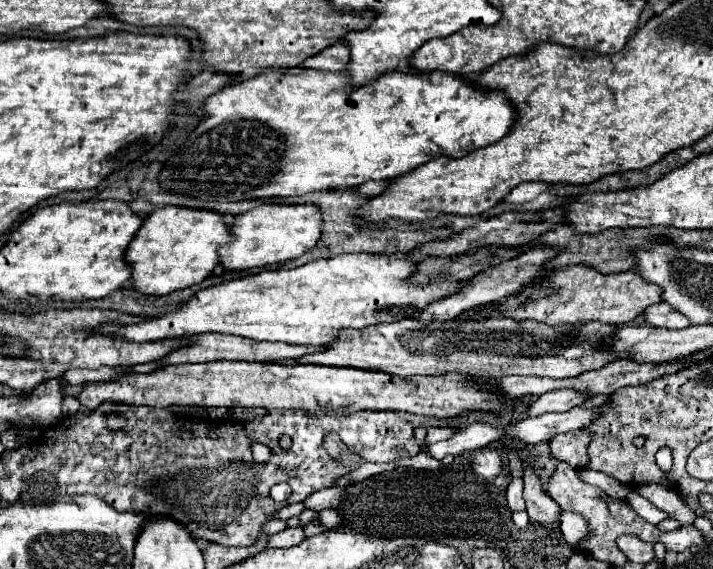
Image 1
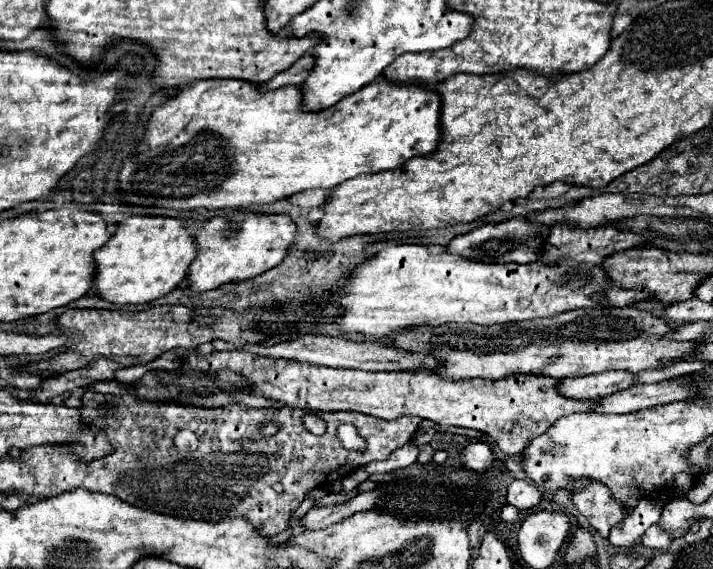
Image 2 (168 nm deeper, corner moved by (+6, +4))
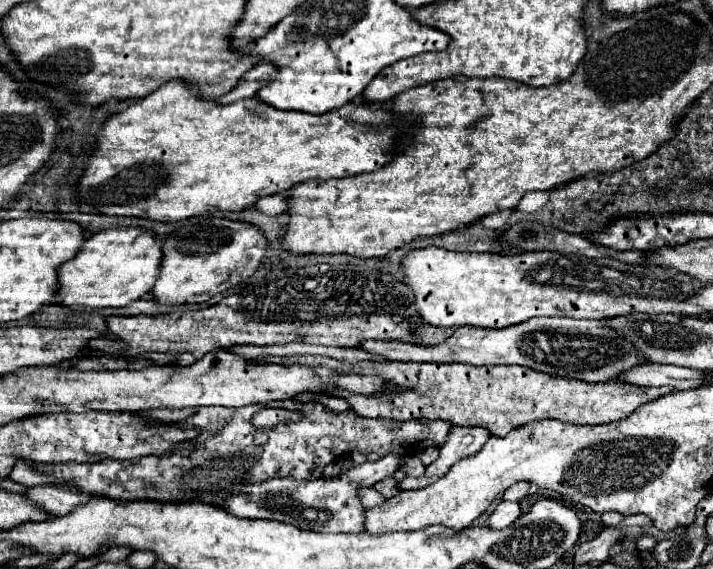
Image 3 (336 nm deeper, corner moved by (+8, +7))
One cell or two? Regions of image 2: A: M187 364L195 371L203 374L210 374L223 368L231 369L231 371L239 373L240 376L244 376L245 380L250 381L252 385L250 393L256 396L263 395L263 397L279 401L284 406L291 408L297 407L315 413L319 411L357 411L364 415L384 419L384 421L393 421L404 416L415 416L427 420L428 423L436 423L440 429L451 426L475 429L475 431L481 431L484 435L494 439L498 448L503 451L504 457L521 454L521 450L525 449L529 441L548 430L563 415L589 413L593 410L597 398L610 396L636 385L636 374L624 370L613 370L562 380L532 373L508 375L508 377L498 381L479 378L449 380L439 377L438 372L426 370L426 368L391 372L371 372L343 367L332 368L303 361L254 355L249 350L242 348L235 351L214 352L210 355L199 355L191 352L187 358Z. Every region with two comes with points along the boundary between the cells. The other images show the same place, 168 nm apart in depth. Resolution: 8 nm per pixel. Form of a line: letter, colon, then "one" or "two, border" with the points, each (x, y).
A: two, border (559, 380), (558, 390), (565, 396), (573, 399), (590, 398), (594, 402)

